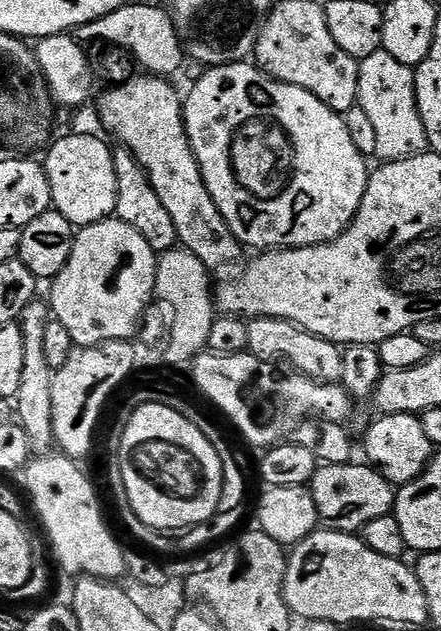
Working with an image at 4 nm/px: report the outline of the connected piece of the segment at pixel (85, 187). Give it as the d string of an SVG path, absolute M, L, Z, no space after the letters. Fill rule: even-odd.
M89 133L61 137L43 157L45 174L51 183L52 208L75 227L94 225L112 218L117 211L117 180L113 149Z

